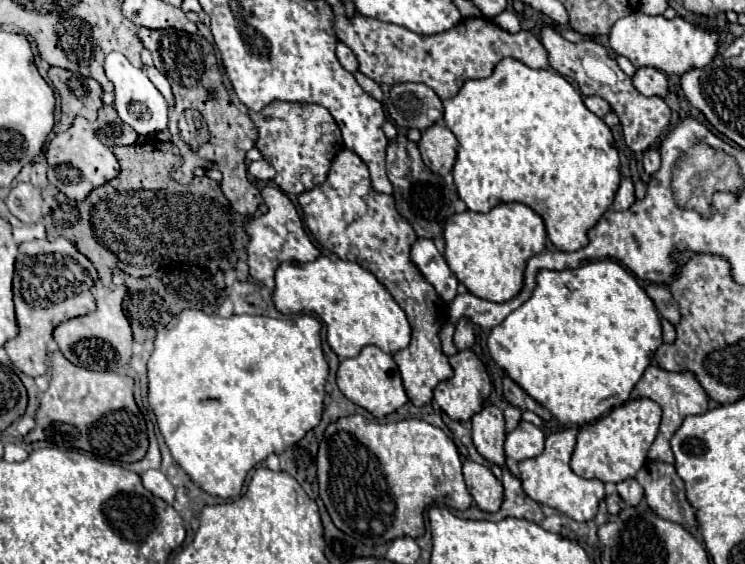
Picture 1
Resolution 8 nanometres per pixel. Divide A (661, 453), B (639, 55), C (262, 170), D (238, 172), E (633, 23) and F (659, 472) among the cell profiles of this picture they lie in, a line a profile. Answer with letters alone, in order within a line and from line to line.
A
B E
C
D
F

